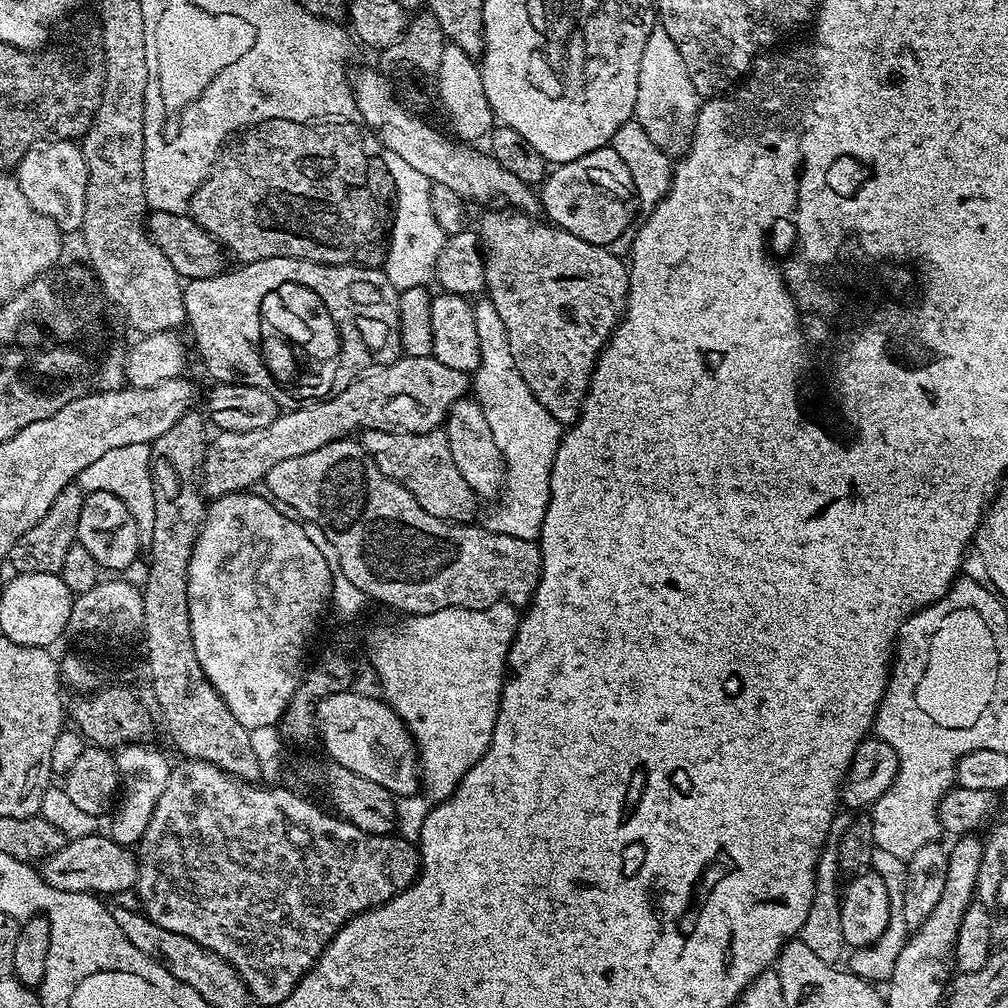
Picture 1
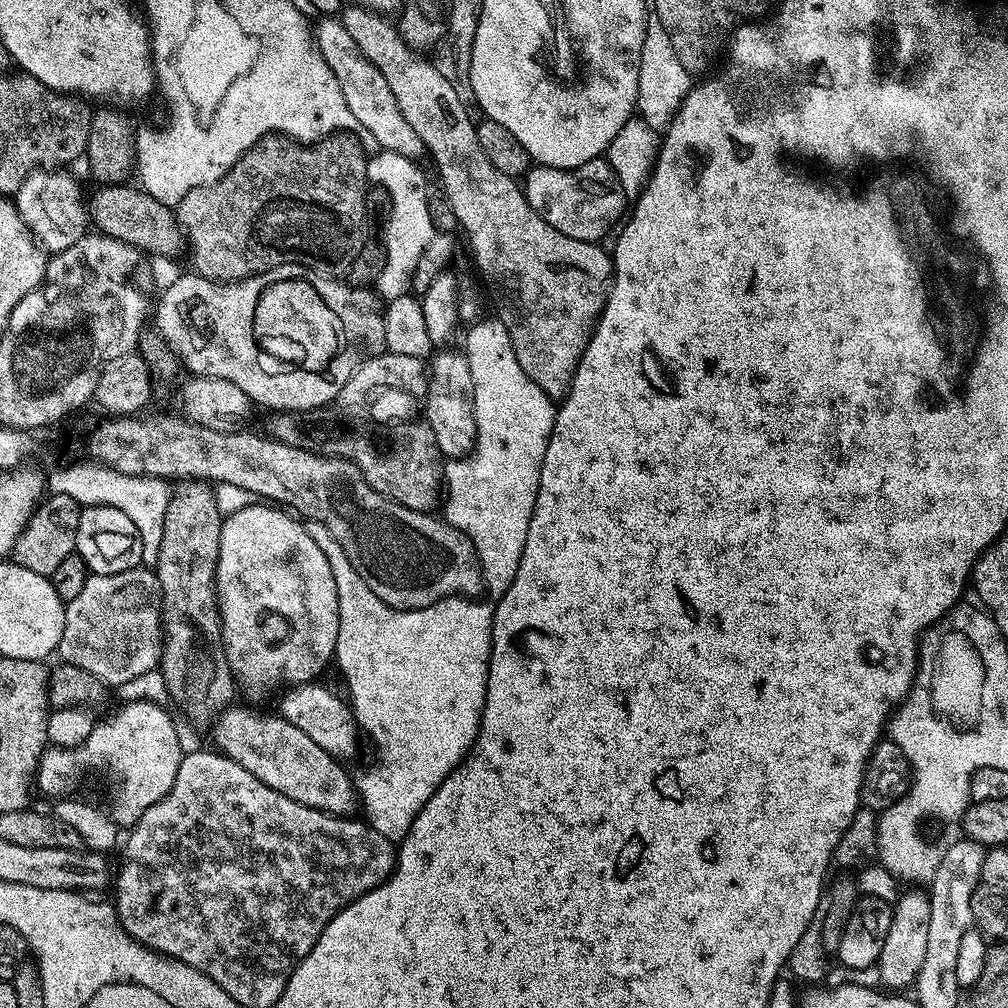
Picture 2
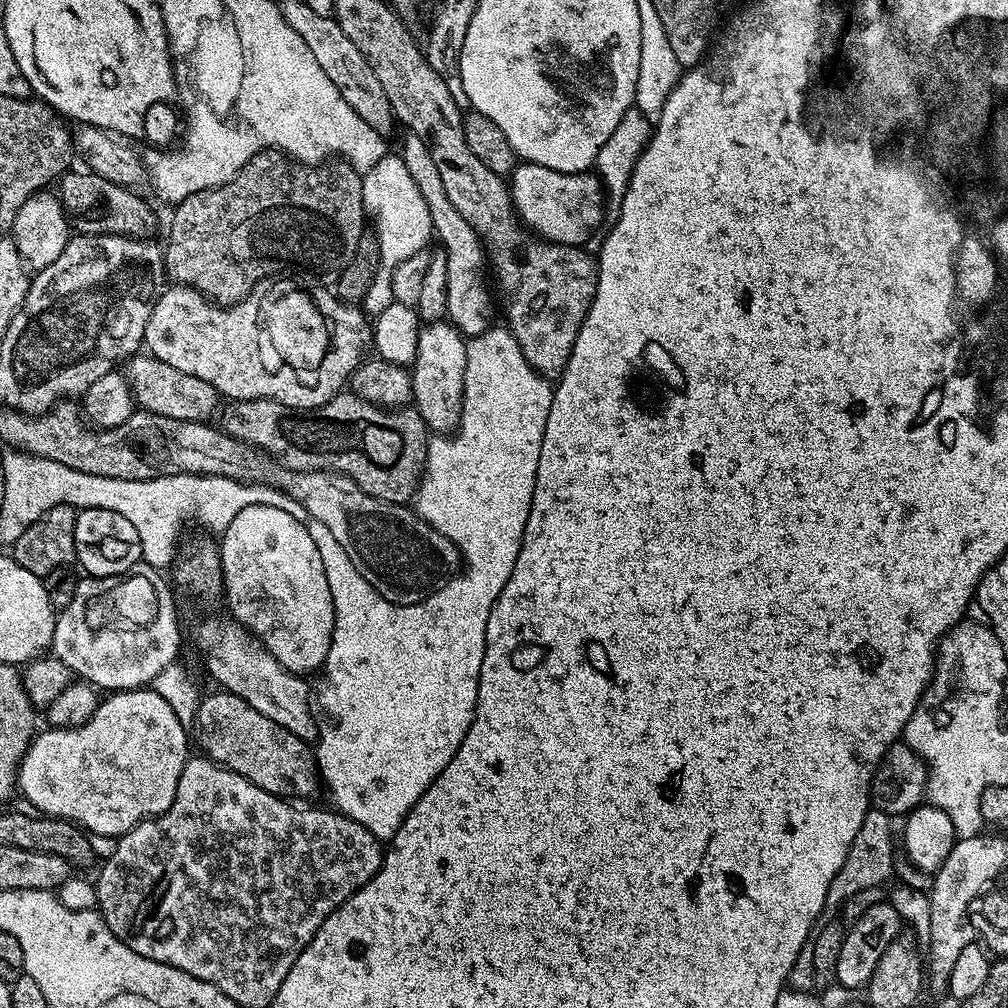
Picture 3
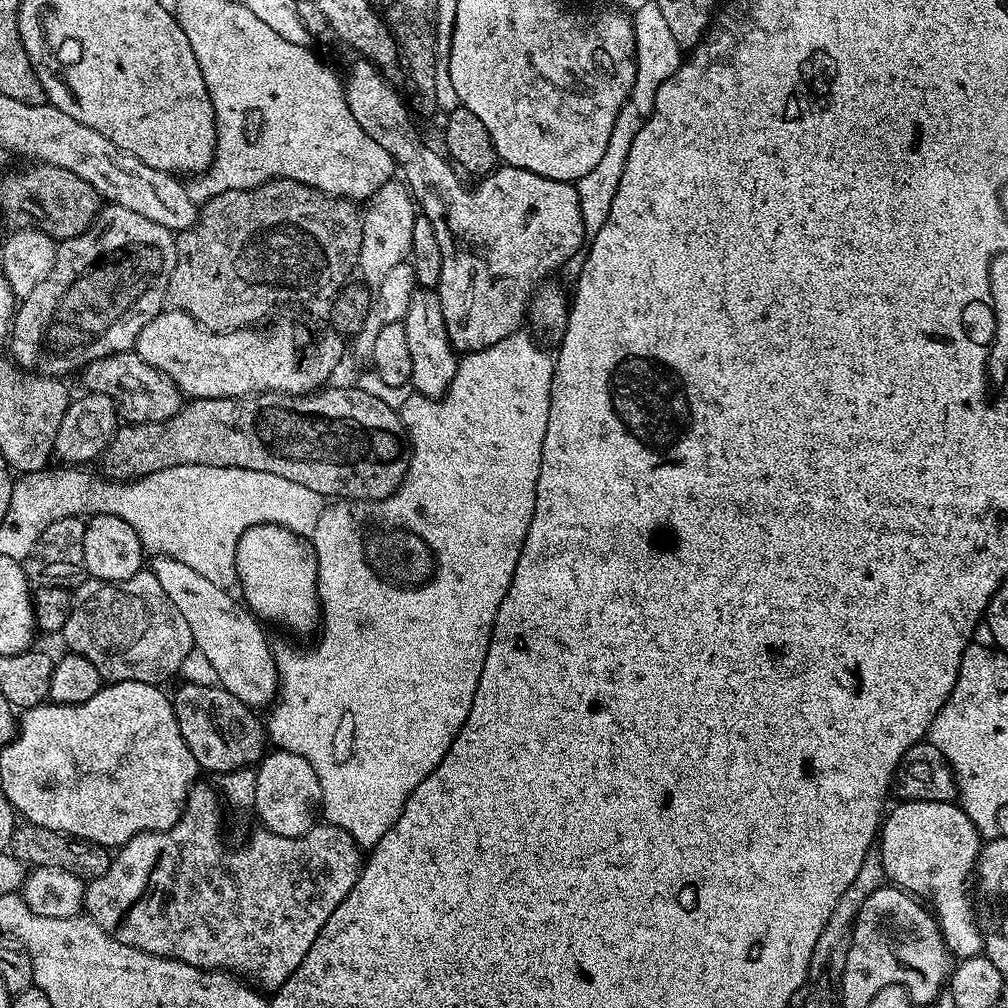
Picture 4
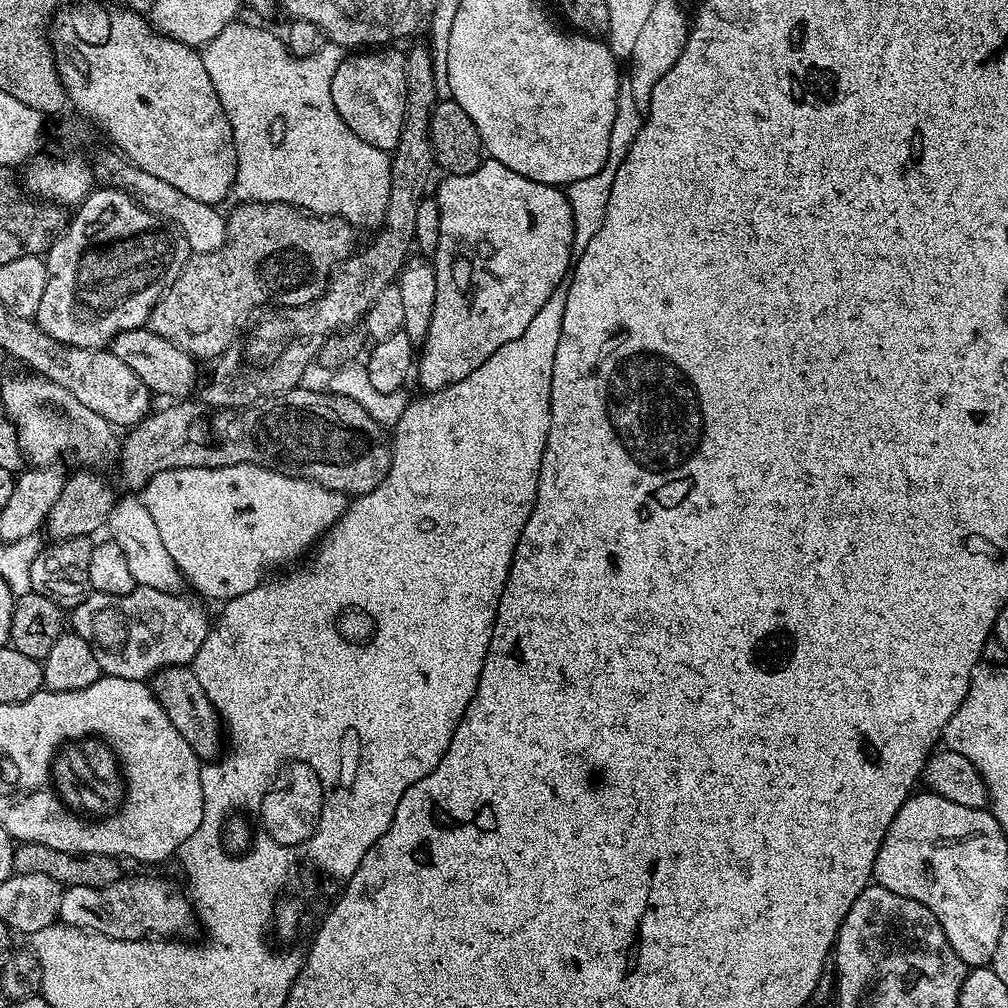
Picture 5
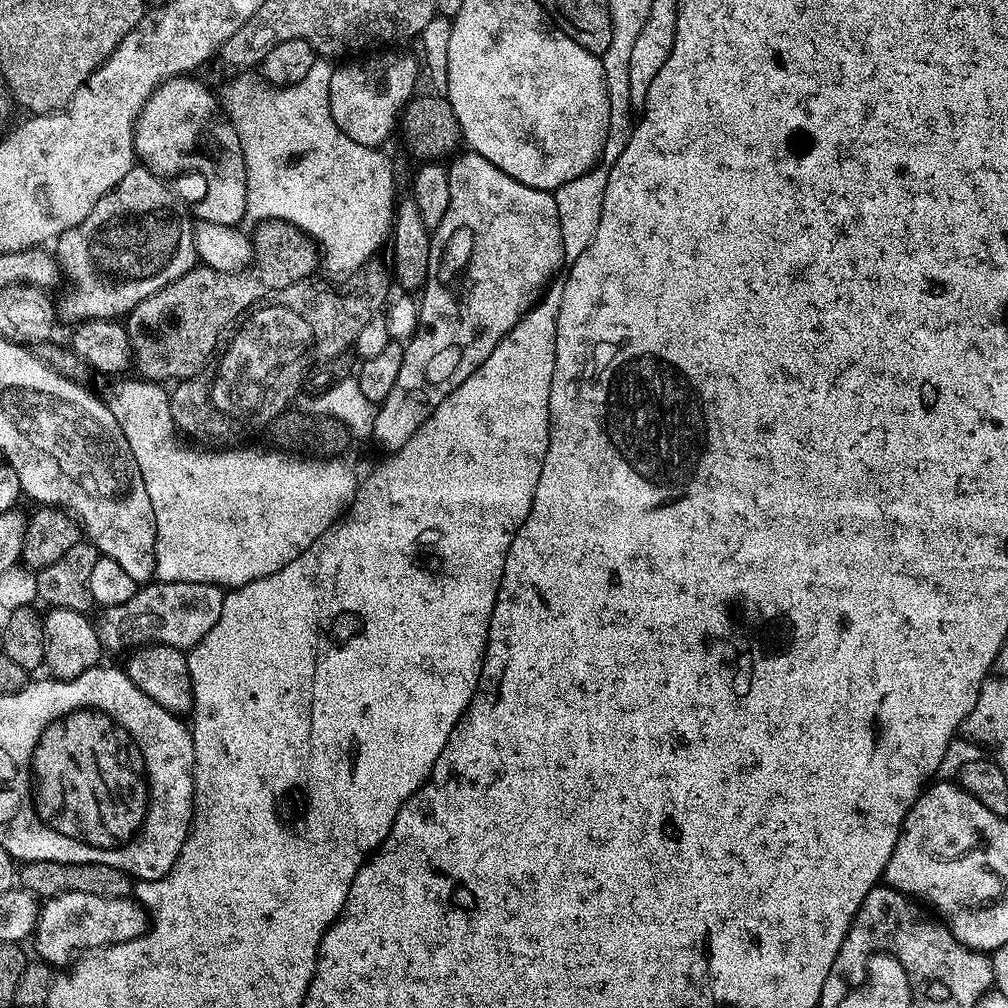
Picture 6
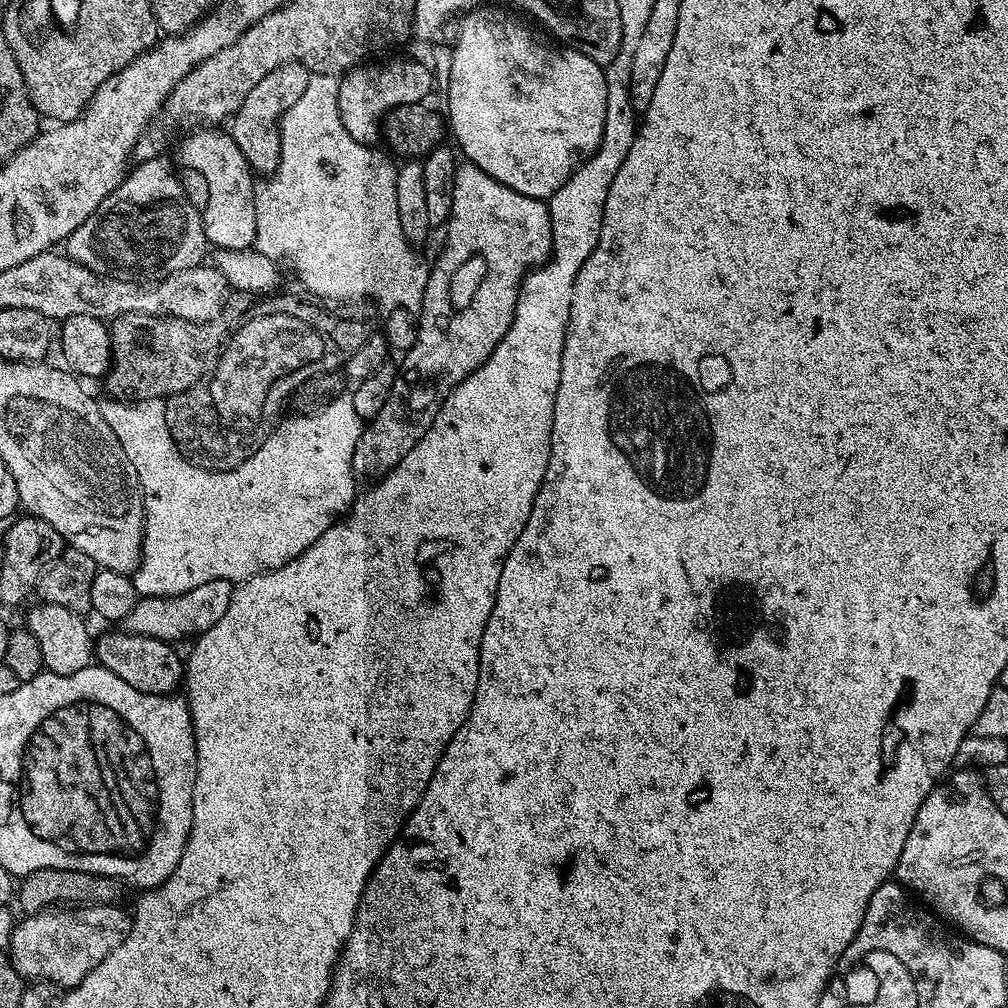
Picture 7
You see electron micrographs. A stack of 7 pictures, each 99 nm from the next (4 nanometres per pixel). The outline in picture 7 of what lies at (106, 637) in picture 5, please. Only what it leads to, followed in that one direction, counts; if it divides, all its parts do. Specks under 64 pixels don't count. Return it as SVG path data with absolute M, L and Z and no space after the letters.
M215 580L202 582L202 586L194 586L194 590L186 590L177 596L146 596L137 599L134 608L122 621L123 631L169 642L177 642L176 640L182 639L183 636L195 638L210 630L210 626L214 626L214 622L218 622L218 618L226 614L233 587L233 581Z

